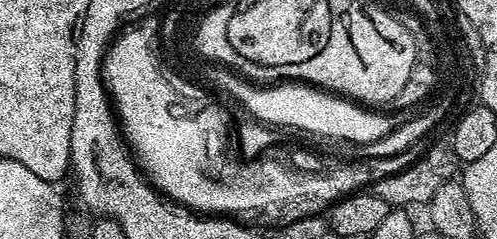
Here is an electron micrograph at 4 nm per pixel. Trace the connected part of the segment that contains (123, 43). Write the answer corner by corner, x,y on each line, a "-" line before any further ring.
145,16
135,28
127,27
115,35
102,62
102,79
112,97
125,139
149,183
175,205
202,214
254,212
301,196
314,210
333,205
330,196
322,196
322,192
334,192
338,180
298,176
298,172
286,172
278,164
256,164
253,159
234,164
232,134
224,134
224,152
220,154
218,146
222,146
220,134
224,132
227,109
221,103
206,106
215,99
213,95
204,98
203,87
162,68
162,56
158,53
160,24
157,19

